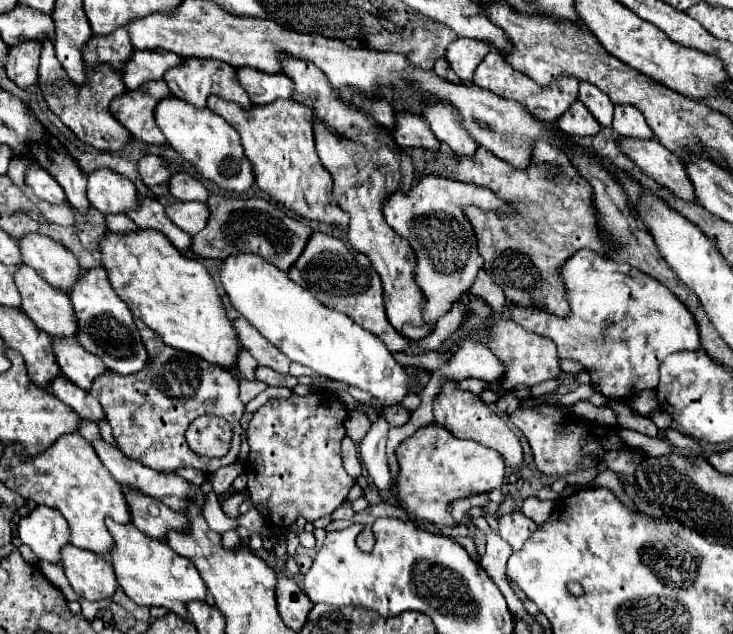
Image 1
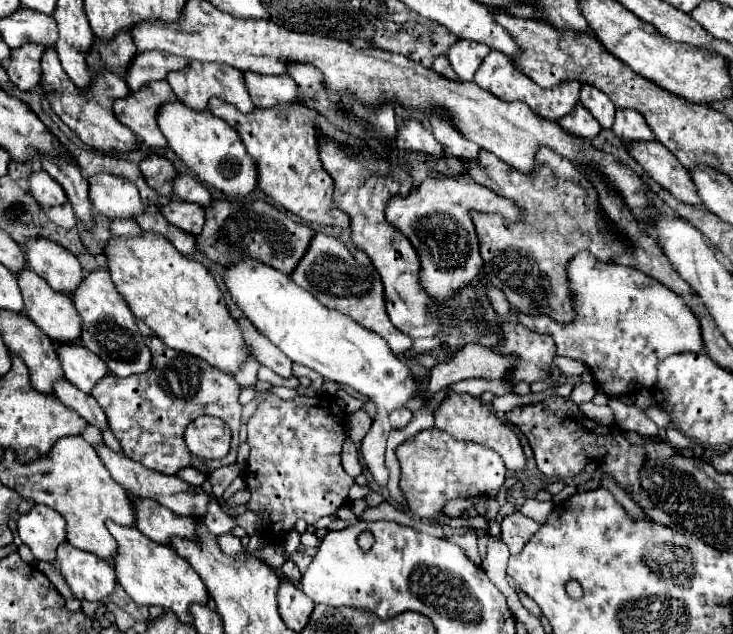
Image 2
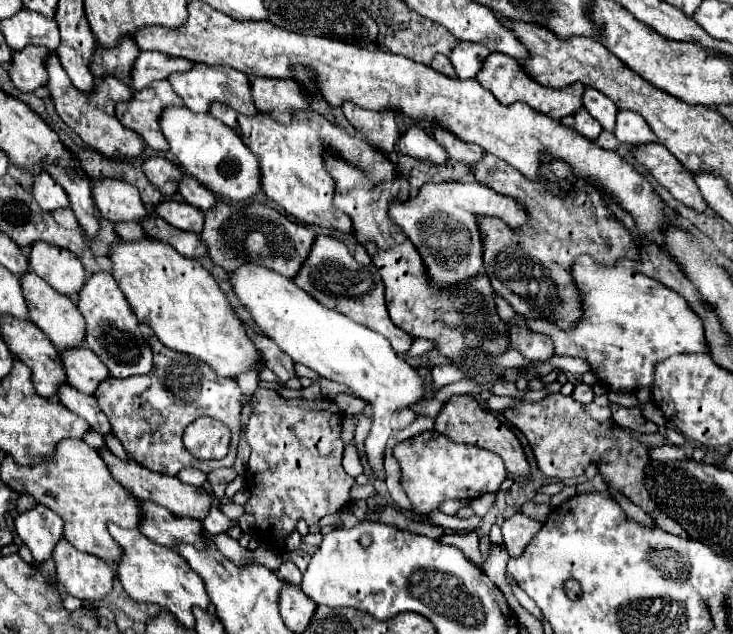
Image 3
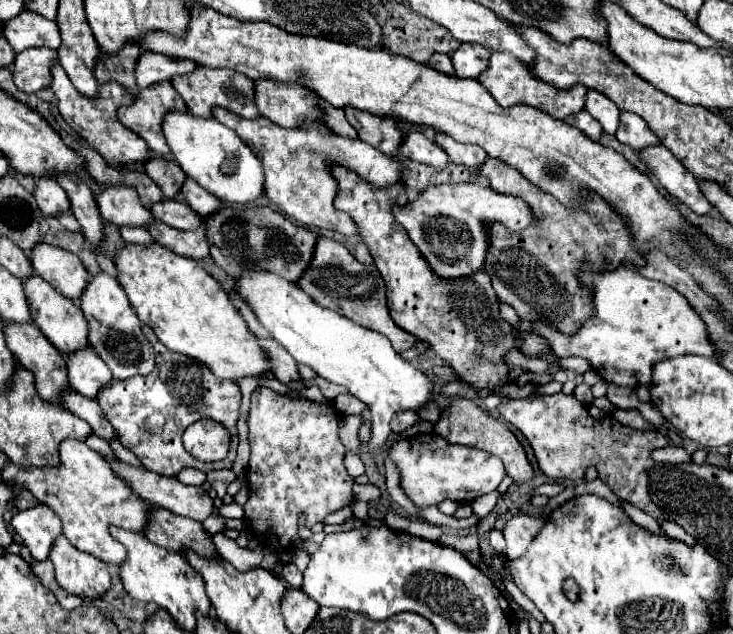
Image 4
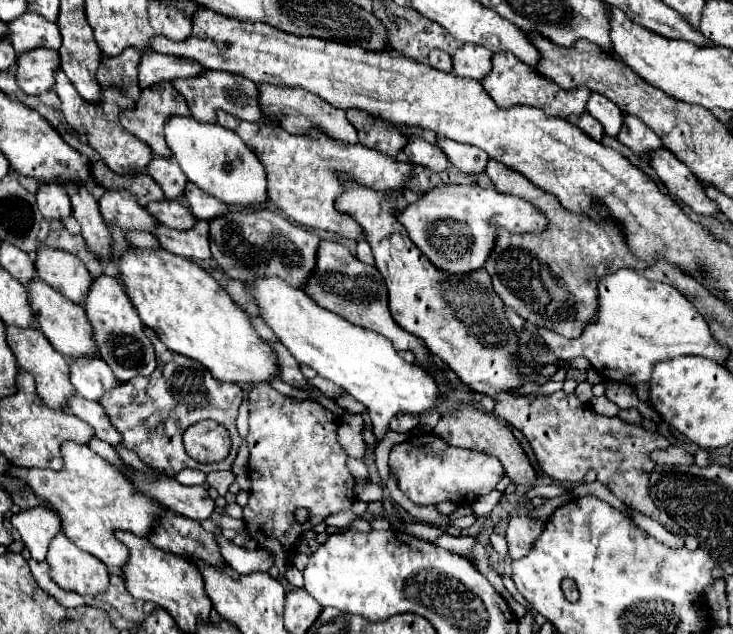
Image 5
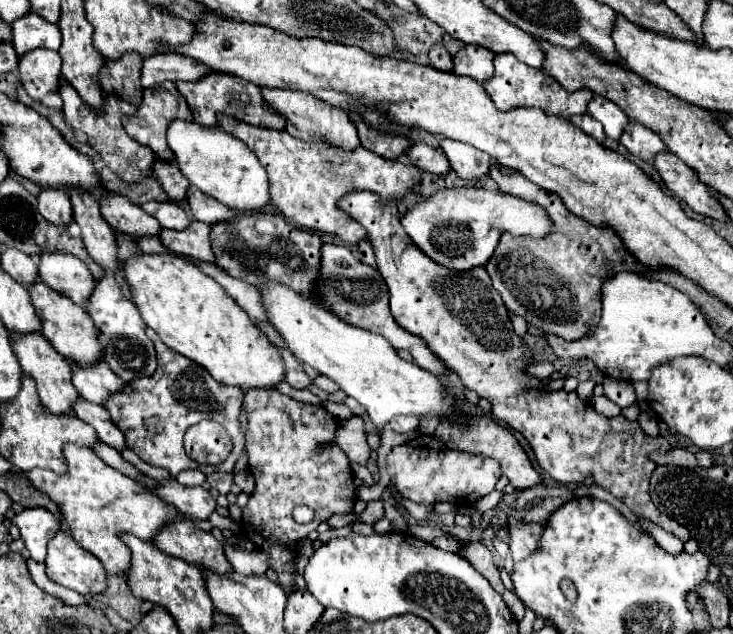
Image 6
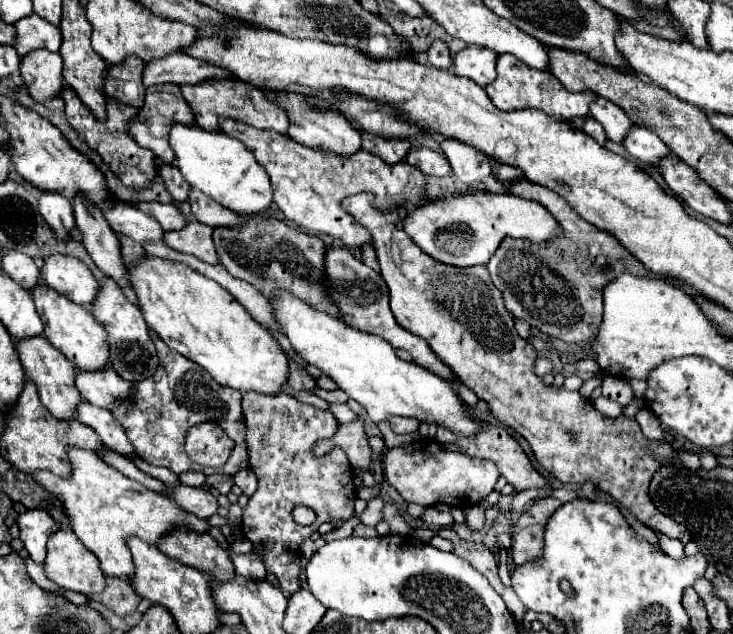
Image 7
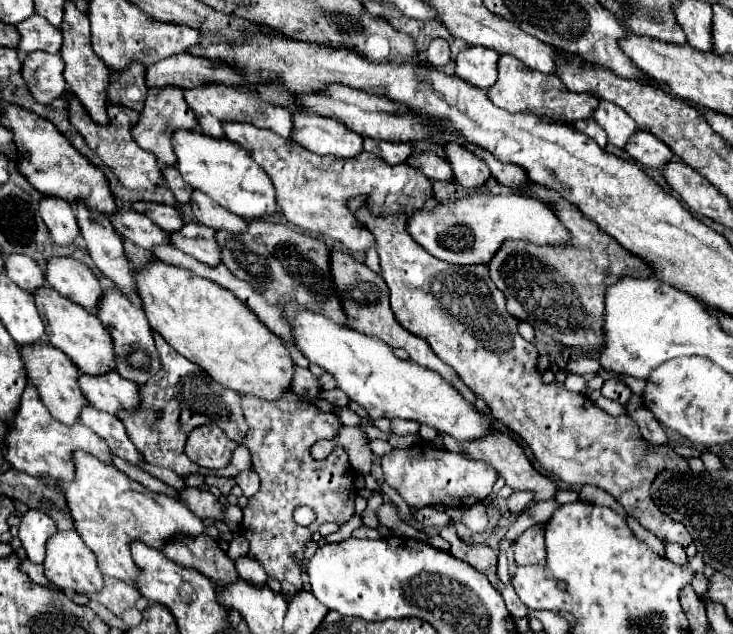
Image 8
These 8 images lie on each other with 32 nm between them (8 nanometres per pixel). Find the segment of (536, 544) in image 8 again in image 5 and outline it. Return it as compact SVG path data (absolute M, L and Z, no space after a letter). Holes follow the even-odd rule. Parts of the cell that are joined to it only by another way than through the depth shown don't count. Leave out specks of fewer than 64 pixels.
M512 516L506 528L506 542L508 554L512 560L518 560L530 552L532 544L540 536L544 528L542 520L530 520L528 516Z

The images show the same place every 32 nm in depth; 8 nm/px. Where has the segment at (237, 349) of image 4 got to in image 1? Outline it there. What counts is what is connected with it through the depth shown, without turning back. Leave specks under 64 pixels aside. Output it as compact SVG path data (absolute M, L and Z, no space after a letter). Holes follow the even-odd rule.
M138 228L136 232L108 230L108 236L104 236L104 240L100 242L100 256L114 292L128 304L134 318L140 318L146 326L158 332L168 346L184 352L192 352L208 360L210 364L218 364L222 368L230 368L238 362L238 354L240 354L238 336L232 330L232 322L224 314L222 300L216 292L214 280L196 258L188 258L180 254L176 248L172 248L170 240L162 232L154 232L152 228L150 230Z

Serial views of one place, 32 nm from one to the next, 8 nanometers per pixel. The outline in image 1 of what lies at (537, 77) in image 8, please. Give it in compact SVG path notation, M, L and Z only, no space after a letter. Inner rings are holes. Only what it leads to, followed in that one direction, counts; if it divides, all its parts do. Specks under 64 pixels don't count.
M490 50L488 56L478 64L474 76L472 76L472 82L480 88L486 88L486 90L492 90L494 94L502 96L502 98L508 98L508 100L516 100L520 104L526 106L526 110L540 122L554 122L558 120L568 108L570 104L578 98L578 80L572 80L572 78L560 78L556 80L556 84L550 84L548 88L540 88L536 82L532 82L532 78L524 76L522 72L516 72L504 58L498 50Z

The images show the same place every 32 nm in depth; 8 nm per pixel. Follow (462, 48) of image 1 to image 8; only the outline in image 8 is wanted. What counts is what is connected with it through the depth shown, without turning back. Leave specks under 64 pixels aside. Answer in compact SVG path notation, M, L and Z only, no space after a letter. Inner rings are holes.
M468 46L454 60L456 76L486 90L498 78L498 72L496 72L498 58L500 58L498 52L492 52L488 48L480 48L480 46Z

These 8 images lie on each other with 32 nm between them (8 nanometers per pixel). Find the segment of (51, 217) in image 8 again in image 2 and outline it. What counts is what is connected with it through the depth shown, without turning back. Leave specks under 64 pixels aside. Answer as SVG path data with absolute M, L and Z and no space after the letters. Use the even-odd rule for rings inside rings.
M34 170L28 178L28 184L32 196L44 206L62 206L68 202L60 184L56 184L56 180L52 180L52 176L48 176L44 170Z

